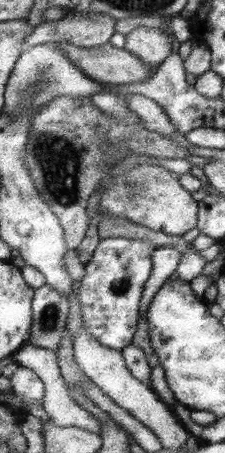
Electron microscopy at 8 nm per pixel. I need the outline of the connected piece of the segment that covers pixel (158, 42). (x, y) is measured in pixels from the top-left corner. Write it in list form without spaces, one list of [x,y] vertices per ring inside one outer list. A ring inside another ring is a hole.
[[[136,27],[125,35],[122,47],[135,55],[144,67],[153,71],[171,54],[170,38],[164,37],[158,29]]]

